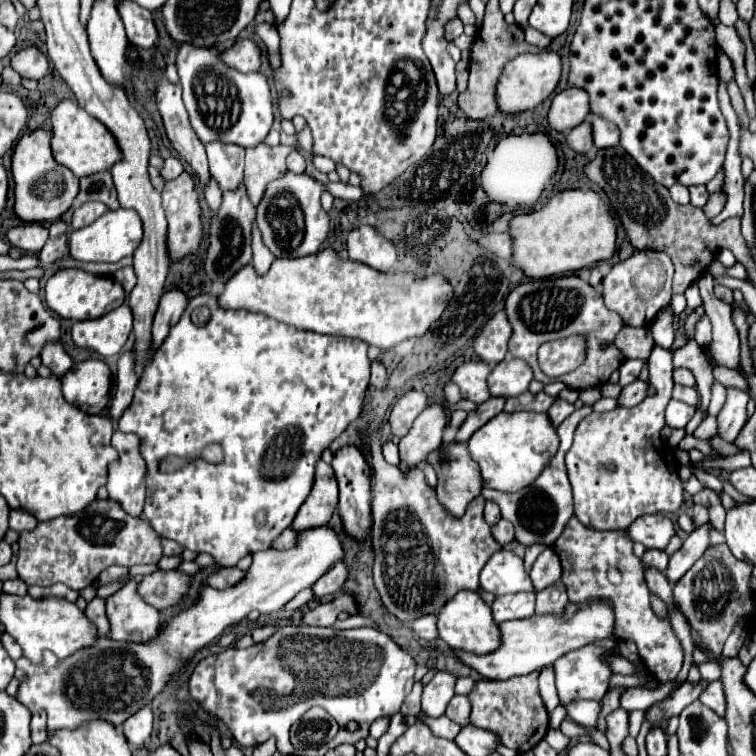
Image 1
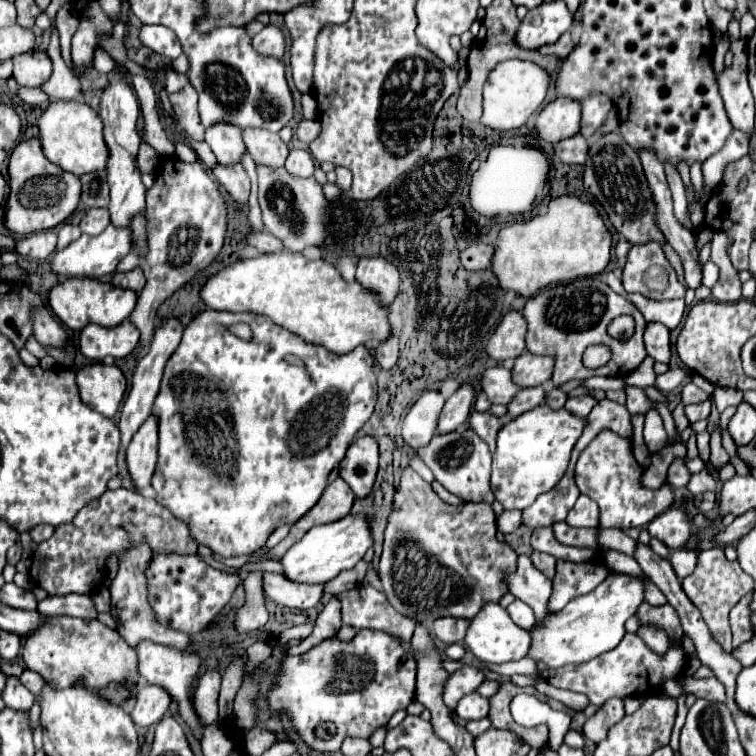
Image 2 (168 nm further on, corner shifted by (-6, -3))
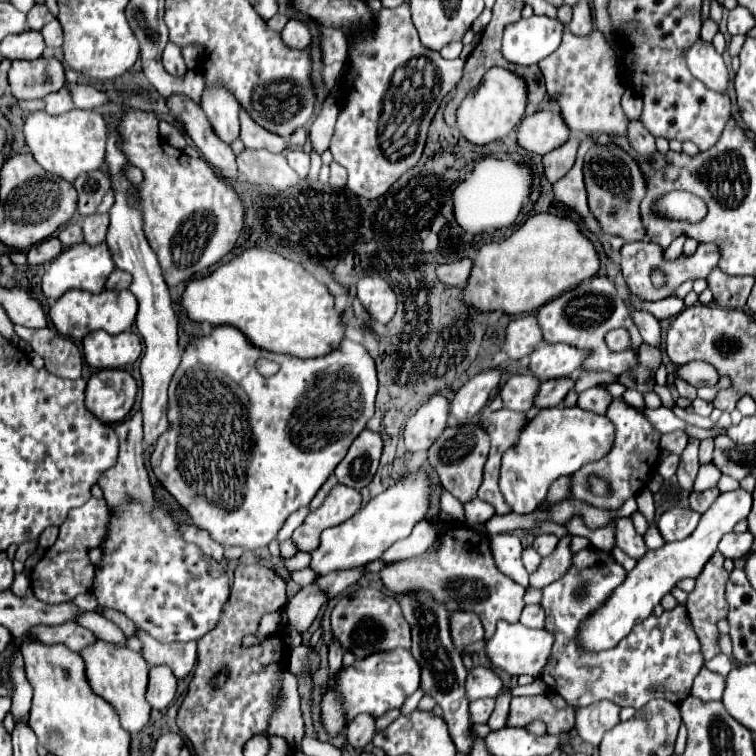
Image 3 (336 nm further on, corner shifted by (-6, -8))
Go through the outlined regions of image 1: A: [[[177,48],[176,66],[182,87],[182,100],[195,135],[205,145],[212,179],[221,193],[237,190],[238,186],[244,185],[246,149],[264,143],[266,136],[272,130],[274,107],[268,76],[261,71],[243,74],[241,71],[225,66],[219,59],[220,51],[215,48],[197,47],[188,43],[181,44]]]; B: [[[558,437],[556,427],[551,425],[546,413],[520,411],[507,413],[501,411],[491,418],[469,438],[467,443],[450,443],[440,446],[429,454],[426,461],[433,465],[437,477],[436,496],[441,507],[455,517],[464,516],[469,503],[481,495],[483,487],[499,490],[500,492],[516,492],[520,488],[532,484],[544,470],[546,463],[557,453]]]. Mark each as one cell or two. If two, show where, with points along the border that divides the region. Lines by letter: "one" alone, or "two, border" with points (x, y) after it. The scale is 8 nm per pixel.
A: two, border (205, 145), (211, 141), (220, 141), (236, 144), (245, 149)
B: two, border (466, 443), (469, 456), (478, 465), (484, 486)

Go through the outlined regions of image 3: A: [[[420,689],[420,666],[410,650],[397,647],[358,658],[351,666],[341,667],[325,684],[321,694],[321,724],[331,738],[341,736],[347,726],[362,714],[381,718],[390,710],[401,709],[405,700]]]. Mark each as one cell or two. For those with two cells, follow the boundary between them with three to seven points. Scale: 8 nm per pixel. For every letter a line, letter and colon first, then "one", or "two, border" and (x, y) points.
A: one

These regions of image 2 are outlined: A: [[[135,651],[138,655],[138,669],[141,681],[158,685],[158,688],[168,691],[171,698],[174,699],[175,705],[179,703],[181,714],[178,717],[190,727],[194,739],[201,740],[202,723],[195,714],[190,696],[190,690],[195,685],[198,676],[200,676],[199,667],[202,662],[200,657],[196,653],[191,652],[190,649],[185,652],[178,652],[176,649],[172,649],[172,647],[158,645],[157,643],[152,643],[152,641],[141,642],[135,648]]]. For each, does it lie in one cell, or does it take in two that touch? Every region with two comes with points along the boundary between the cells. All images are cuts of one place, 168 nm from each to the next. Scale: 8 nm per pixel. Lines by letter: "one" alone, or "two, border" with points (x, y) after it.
A: one

